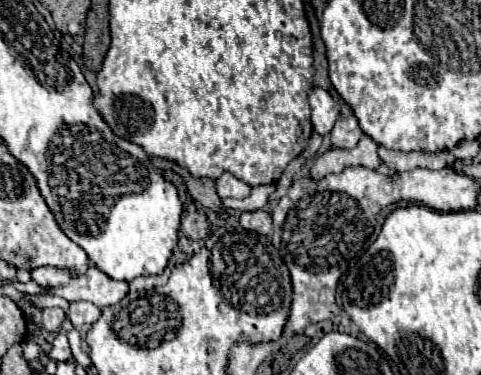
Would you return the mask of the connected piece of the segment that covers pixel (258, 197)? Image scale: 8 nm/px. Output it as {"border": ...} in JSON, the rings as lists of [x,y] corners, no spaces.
{"border":[[[259,185],[251,189],[251,195],[245,199],[223,199],[225,209],[239,209],[239,211],[257,211],[263,209],[269,201],[269,195],[275,191],[275,185]]]}

